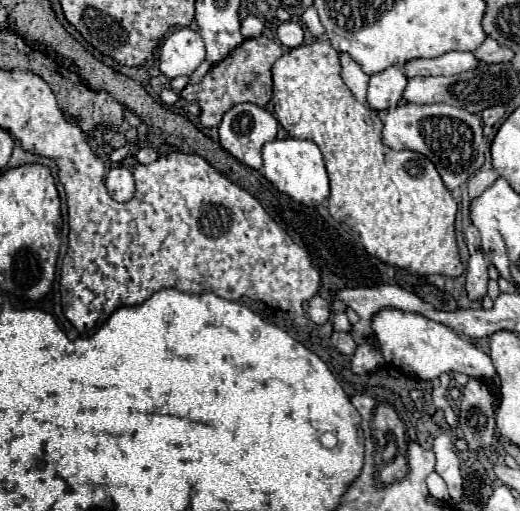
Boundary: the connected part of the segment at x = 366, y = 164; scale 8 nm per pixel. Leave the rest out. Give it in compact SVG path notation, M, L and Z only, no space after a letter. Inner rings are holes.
M317 39L311 45L301 45L301 47L291 49L283 57L279 57L275 61L275 65L273 65L273 107L275 107L277 121L281 123L281 127L291 137L295 137L295 139L311 139L321 149L323 159L325 159L325 167L327 167L327 173L329 173L329 181L331 181L331 193L329 193L329 199L327 199L327 209L329 209L331 217L335 221L343 223L353 233L353 237L367 249L367 253L373 255L373 257L377 257L377 259L381 259L383 263L389 263L389 265L395 265L395 267L401 267L401 269L407 269L407 271L419 273L419 275L439 273L439 275L447 275L447 277L459 277L463 273L463 265L461 265L461 259L459 259L459 251L457 251L456 243L455 218L457 214L457 203L455 203L455 199L451 197L449 189L443 185L443 181L441 181L435 165L425 155L415 153L415 151L393 151L393 149L389 149L389 147L383 145L383 141L381 141L383 125L381 125L381 121L379 122L377 120L379 119L377 112L363 105L363 103L359 103L353 97L353 93L343 83L343 79L339 75L339 69L341 69L339 67L339 53L331 47L329 41L321 41L321 39Z

